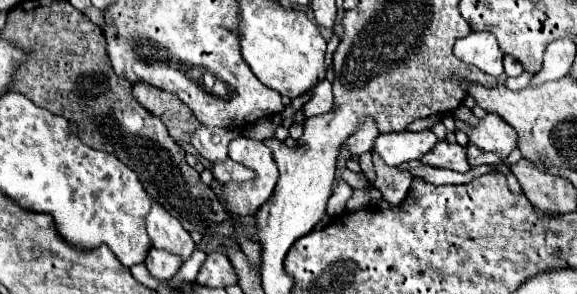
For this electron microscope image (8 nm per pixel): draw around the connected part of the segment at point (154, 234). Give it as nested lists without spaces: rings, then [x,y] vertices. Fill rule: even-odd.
[[[154,202],[150,214],[146,216],[146,230],[154,248],[164,248],[182,256],[182,260],[190,258],[196,244],[190,234],[184,230],[180,220],[176,220],[162,204]]]

